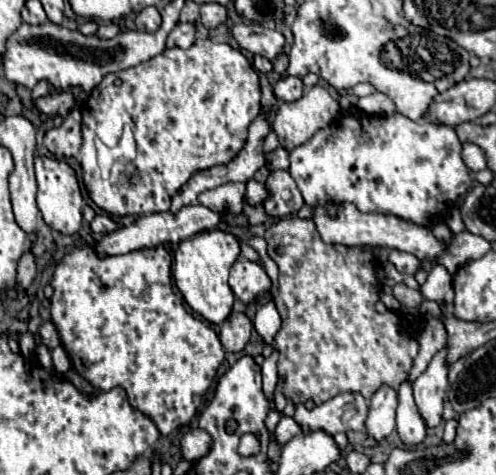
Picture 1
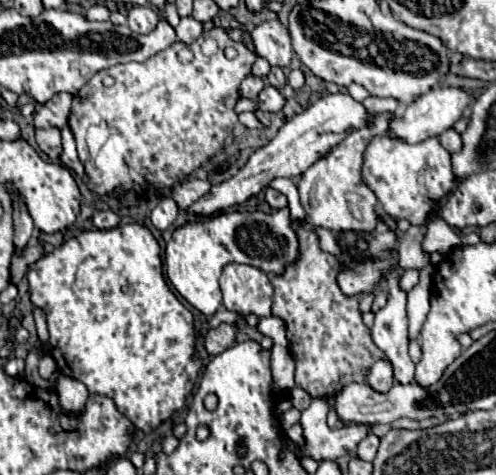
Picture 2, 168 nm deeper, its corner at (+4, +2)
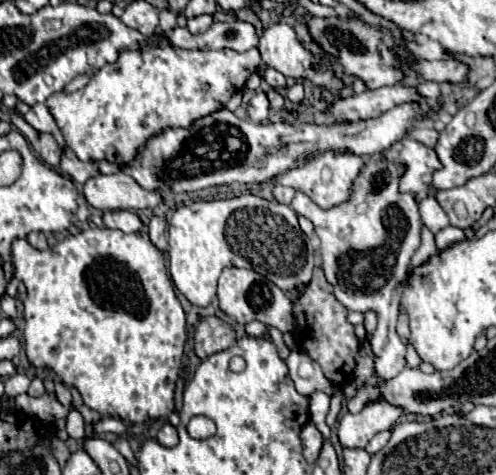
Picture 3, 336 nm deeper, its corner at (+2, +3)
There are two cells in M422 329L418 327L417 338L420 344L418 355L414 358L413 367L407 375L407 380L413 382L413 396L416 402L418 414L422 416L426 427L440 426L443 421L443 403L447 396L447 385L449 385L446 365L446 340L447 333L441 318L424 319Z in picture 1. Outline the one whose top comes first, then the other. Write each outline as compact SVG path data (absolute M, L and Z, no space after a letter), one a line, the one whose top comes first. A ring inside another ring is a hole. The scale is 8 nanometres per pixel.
M441 318L424 319L422 329L418 327L417 338L420 344L413 367L407 375L410 382L416 381L424 373L434 355L446 347L447 333Z
M445 348L436 353L424 373L413 382L413 396L418 414L429 428L440 426L443 421L443 403L449 385L446 353Z

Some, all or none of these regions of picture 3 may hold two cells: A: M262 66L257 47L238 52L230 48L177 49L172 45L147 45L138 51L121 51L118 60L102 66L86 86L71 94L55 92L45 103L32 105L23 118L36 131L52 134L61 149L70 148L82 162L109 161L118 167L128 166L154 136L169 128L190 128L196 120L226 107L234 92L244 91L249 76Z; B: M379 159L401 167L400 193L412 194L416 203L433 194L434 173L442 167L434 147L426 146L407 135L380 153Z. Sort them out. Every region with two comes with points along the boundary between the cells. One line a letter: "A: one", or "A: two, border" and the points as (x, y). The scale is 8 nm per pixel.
A: two, border (45, 102), (63, 136), (65, 146)
B: one

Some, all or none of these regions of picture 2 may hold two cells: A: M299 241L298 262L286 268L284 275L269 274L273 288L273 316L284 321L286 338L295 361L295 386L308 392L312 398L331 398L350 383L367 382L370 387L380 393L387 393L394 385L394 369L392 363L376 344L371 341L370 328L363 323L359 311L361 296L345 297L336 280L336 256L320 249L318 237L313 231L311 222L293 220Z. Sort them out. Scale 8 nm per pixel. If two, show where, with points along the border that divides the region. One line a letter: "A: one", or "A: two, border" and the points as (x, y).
A: two, border (385, 358), (379, 357), (370, 366), (366, 374), (367, 381)

